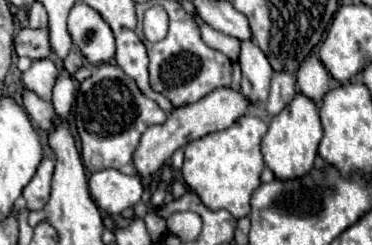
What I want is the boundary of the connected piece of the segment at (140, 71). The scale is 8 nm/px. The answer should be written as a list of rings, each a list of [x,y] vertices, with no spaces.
[[[122,28],[122,32],[118,32],[118,36],[116,36],[116,62],[130,78],[136,80],[138,88],[142,88],[142,92],[146,92],[146,96],[150,96],[164,112],[174,110],[174,106],[168,98],[164,98],[162,94],[156,94],[150,88],[146,48],[144,48],[142,40],[128,28]]]

